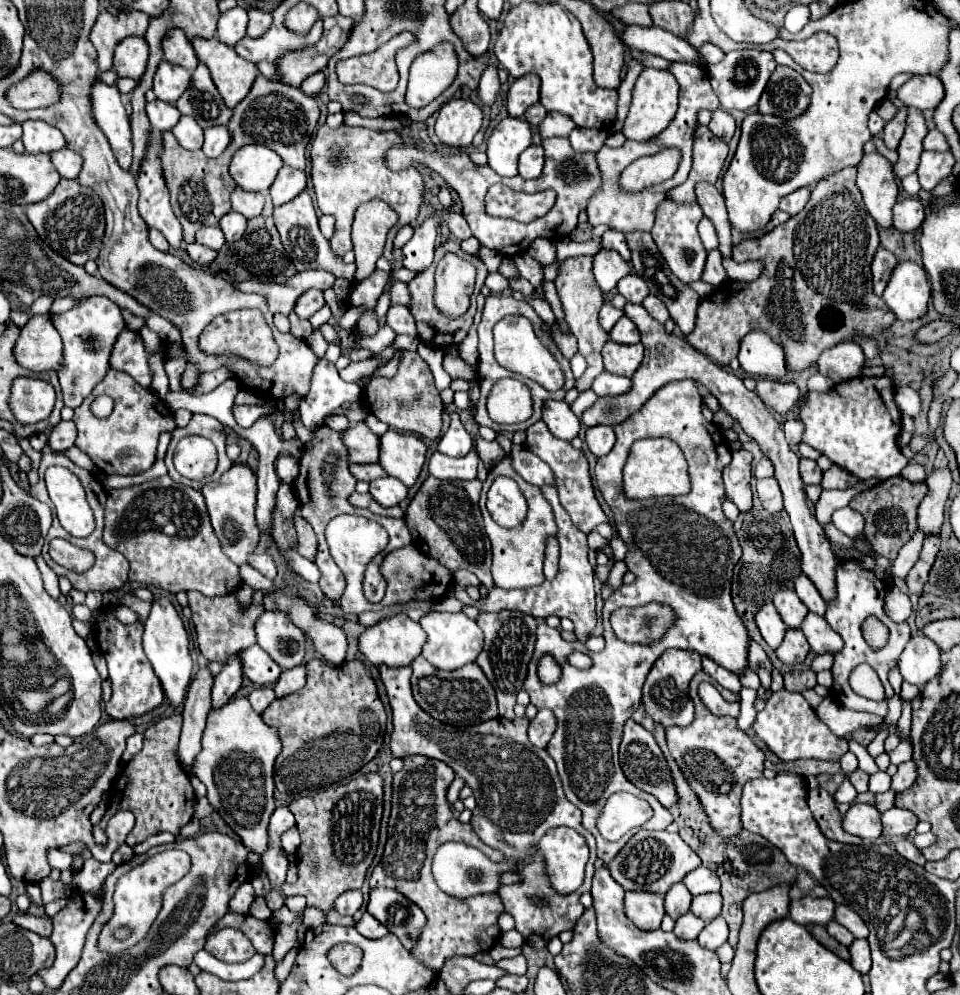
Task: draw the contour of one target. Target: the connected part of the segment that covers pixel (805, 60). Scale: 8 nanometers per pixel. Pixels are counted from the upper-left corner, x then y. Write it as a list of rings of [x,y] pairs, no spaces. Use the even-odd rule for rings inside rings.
[[[817,32],[810,38],[801,41],[785,41],[777,38],[758,48],[764,50],[785,50],[796,64],[810,72],[830,72],[838,60],[836,38],[826,32]]]

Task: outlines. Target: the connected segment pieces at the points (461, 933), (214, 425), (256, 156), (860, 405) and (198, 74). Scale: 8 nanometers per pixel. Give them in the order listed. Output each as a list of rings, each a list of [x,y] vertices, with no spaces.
[[[426,756],[402,758],[404,768],[392,778],[392,812],[388,820],[388,840],[380,864],[372,870],[370,888],[392,888],[410,898],[422,908],[428,922],[422,936],[412,950],[432,970],[440,970],[442,964],[454,954],[474,956],[482,950],[490,950],[500,936],[498,918],[504,906],[496,894],[472,896],[458,900],[444,894],[432,876],[432,856],[444,842],[464,842],[482,850],[492,861],[502,860],[502,854],[484,846],[474,834],[470,824],[462,824],[454,818],[446,792],[454,780],[454,770],[438,760]]]
[[[194,414],[192,420],[188,422],[188,426],[176,428],[176,430],[172,432],[172,442],[170,442],[168,452],[166,452],[166,458],[164,458],[166,468],[168,468],[168,476],[170,476],[174,482],[180,482],[180,484],[184,484],[184,486],[190,486],[190,488],[200,490],[200,488],[204,486],[204,482],[194,482],[194,480],[182,478],[182,476],[176,472],[174,464],[172,464],[172,454],[174,454],[174,448],[176,448],[176,444],[178,444],[178,440],[184,438],[184,436],[188,436],[188,434],[198,434],[198,436],[210,438],[210,440],[214,442],[214,446],[218,448],[218,458],[220,458],[220,462],[218,462],[218,468],[216,468],[214,476],[210,476],[212,480],[218,480],[218,478],[232,466],[232,460],[226,456],[226,434],[224,434],[224,426],[222,426],[216,418],[206,416],[206,414]]]
[[[262,144],[242,146],[232,162],[230,176],[242,190],[264,192],[272,186],[278,170],[284,166],[282,158]]]
[[[852,378],[828,392],[808,392],[808,402],[800,410],[806,426],[802,442],[820,450],[836,466],[848,470],[860,480],[878,476],[882,480],[898,476],[908,464],[900,452],[896,436],[900,432],[900,410],[894,404],[892,380],[880,378]]]
[[[202,62],[198,64],[198,68],[192,74],[192,82],[190,82],[188,90],[178,98],[176,108],[180,110],[180,114],[188,114],[188,116],[196,118],[196,122],[202,128],[226,124],[232,116],[232,110],[226,108],[222,96],[218,94],[216,86],[210,78],[210,70],[206,66],[202,66]]]

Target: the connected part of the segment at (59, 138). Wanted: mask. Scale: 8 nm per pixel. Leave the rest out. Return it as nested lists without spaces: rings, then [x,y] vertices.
[[[26,120],[22,124],[24,134],[22,142],[26,146],[26,152],[30,154],[50,154],[56,150],[62,150],[66,146],[62,132],[58,132],[54,126],[40,122],[40,120]]]

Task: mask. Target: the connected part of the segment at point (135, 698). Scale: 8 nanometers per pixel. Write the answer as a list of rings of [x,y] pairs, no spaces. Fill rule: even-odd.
[[[108,614],[104,622],[96,624],[94,632],[96,632],[98,648],[102,650],[108,662],[108,672],[110,672],[110,682],[112,682],[112,698],[106,702],[108,716],[114,720],[124,720],[124,718],[134,718],[134,716],[154,710],[164,700],[164,694],[144,654],[142,645],[144,623],[137,621],[136,624],[122,624],[114,616]]]

